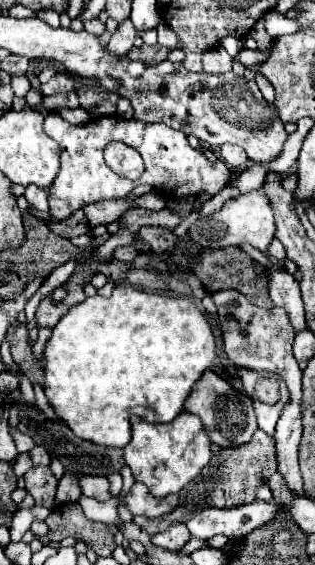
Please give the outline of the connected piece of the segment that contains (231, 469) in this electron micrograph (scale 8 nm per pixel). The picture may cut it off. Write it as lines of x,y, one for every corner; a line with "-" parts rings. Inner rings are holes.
261,429
255,431
255,437
247,443
241,445
237,449
221,449
217,455
213,455
211,463
203,469
203,473
191,481
183,491
179,491
181,503
173,513
167,513
159,519
149,519
149,517
133,517
133,521
137,525
141,525
149,537
153,537
159,531
165,531
169,525
173,523
185,523
189,517
193,517
195,513
199,513
205,507
239,507
239,505
247,505
255,499
255,487
259,483
265,483
267,477
277,469
275,467
275,441
265,435

